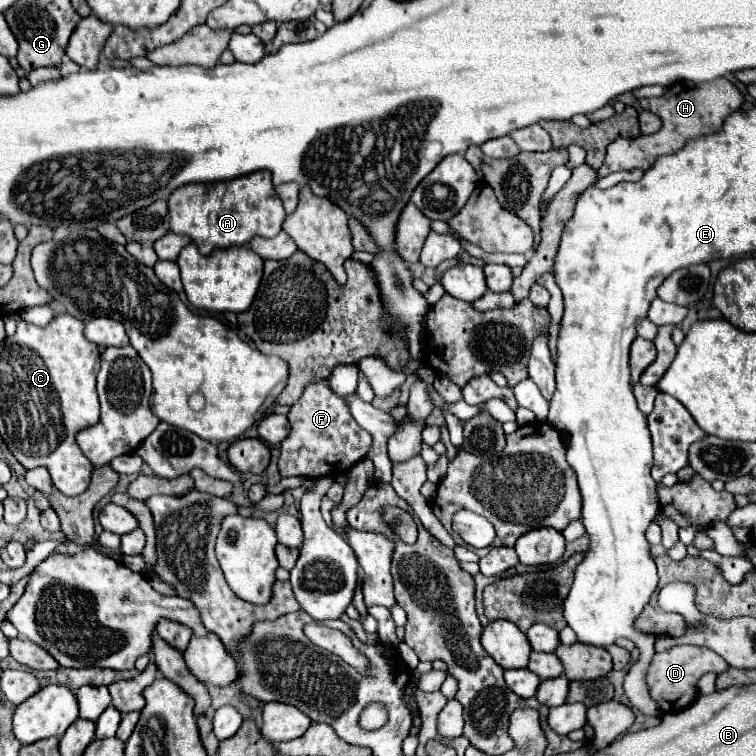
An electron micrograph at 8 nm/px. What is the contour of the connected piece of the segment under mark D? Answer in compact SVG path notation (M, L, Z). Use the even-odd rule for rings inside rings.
M675 645L671 649L665 649L661 653L655 653L651 659L651 665L647 669L647 687L651 699L659 705L661 713L677 713L685 707L689 707L697 699L697 681L705 673L723 673L729 665L711 649L697 647L697 645Z

